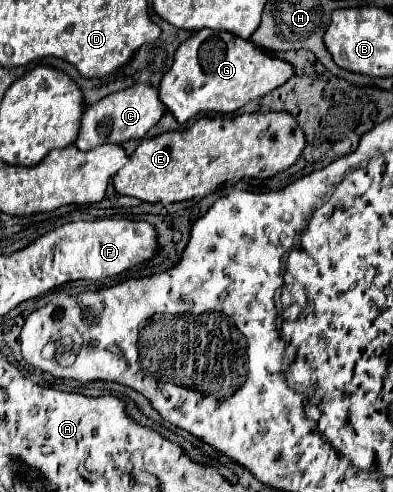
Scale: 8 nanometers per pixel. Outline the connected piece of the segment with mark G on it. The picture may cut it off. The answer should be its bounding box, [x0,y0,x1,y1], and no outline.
[160,29,294,123]

